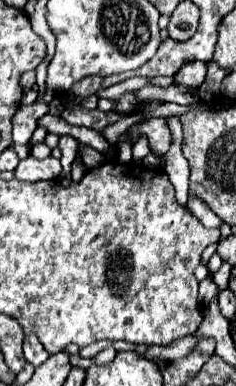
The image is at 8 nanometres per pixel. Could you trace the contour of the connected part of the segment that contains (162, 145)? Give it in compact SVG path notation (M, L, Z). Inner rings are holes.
M145 118L139 124L133 124L127 132L129 132L131 144L135 144L141 136L145 136L155 156L165 156L165 152L171 146L171 132L165 118Z

